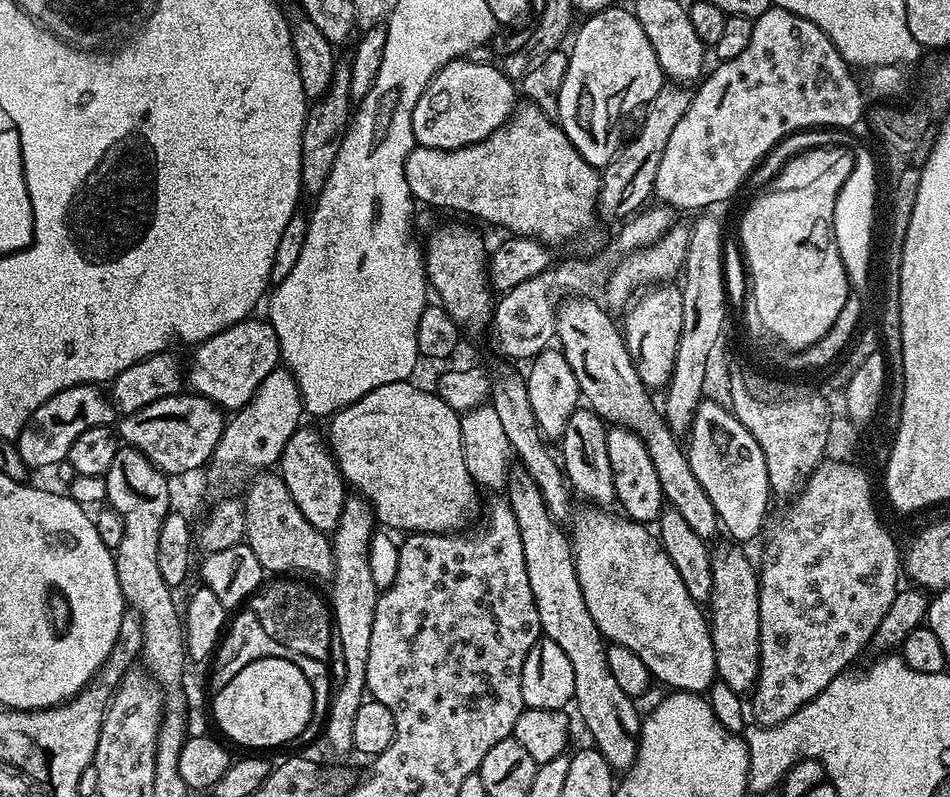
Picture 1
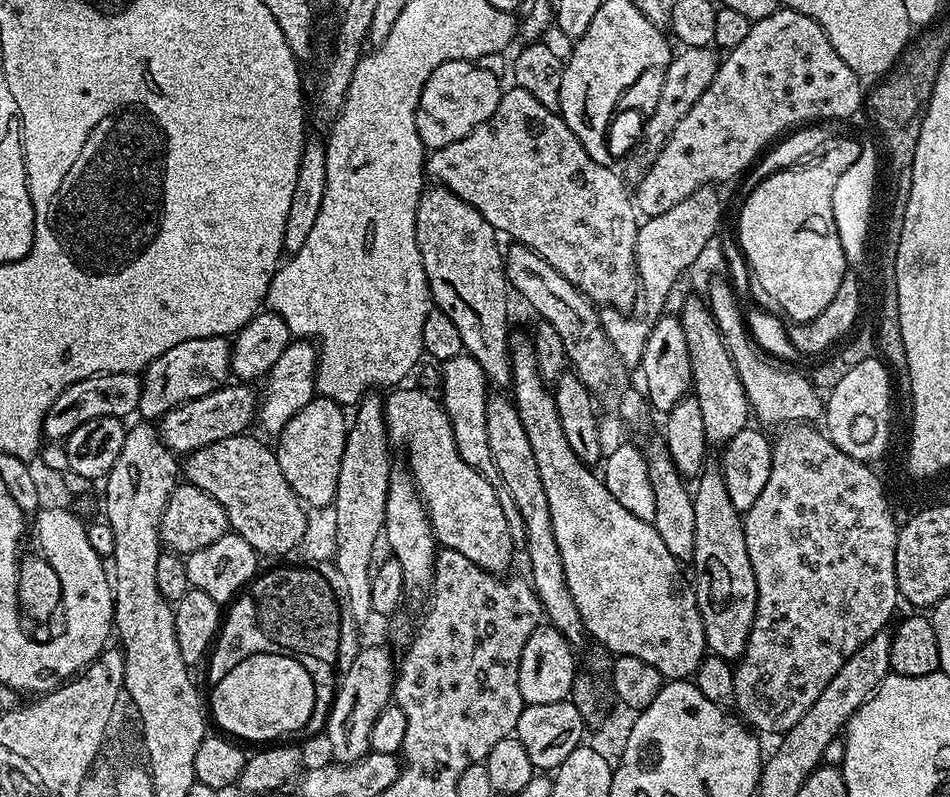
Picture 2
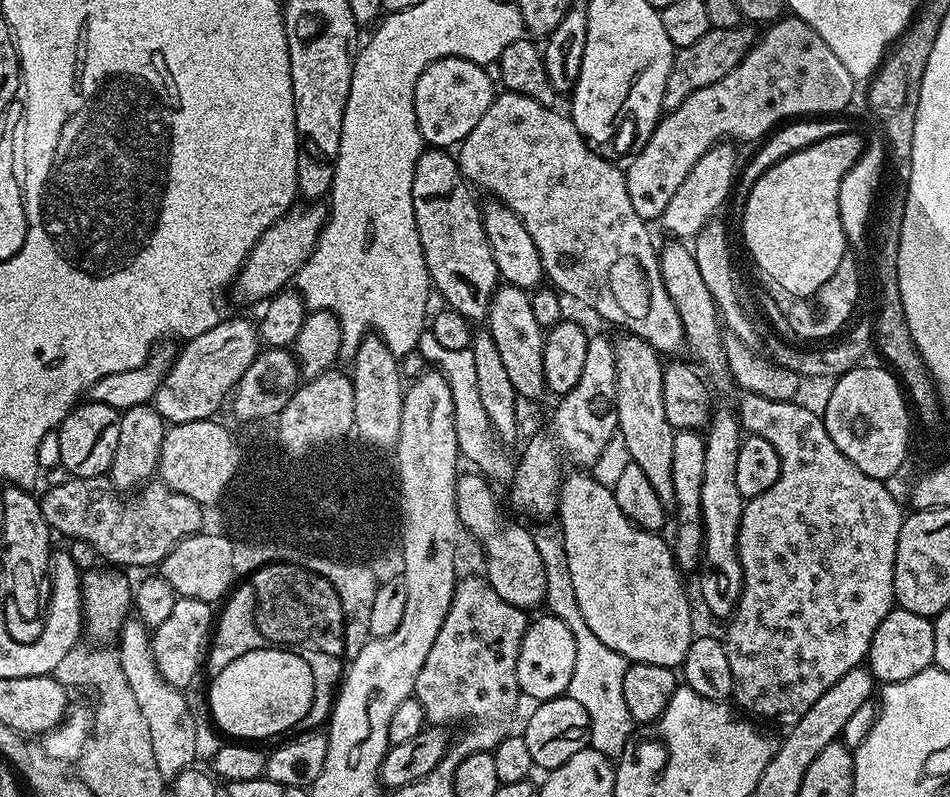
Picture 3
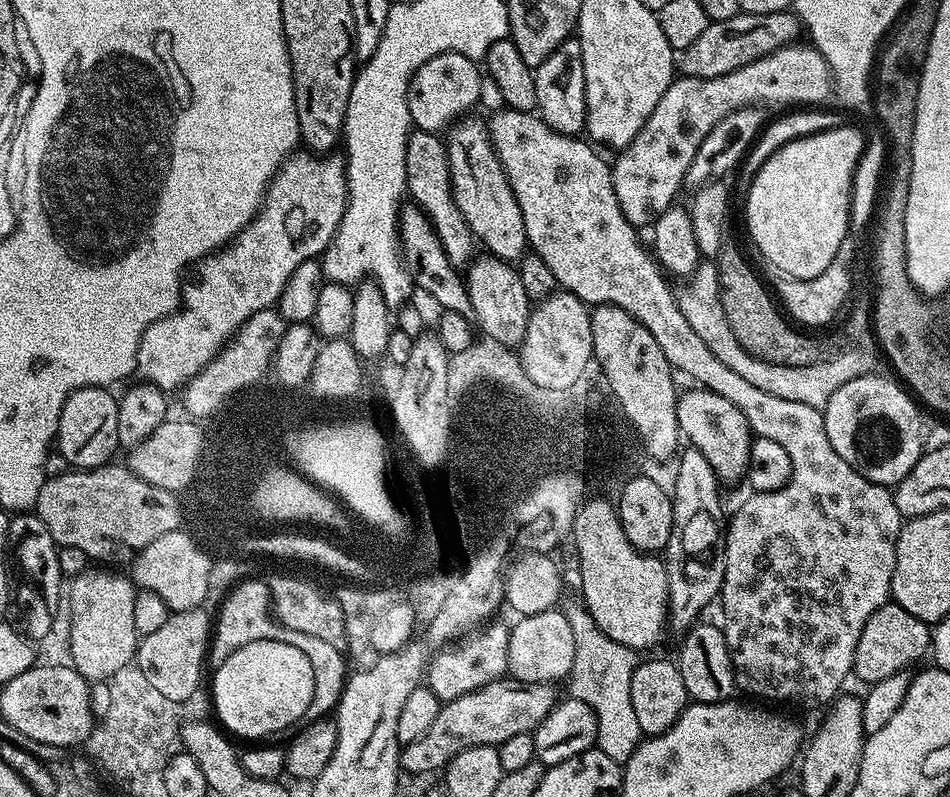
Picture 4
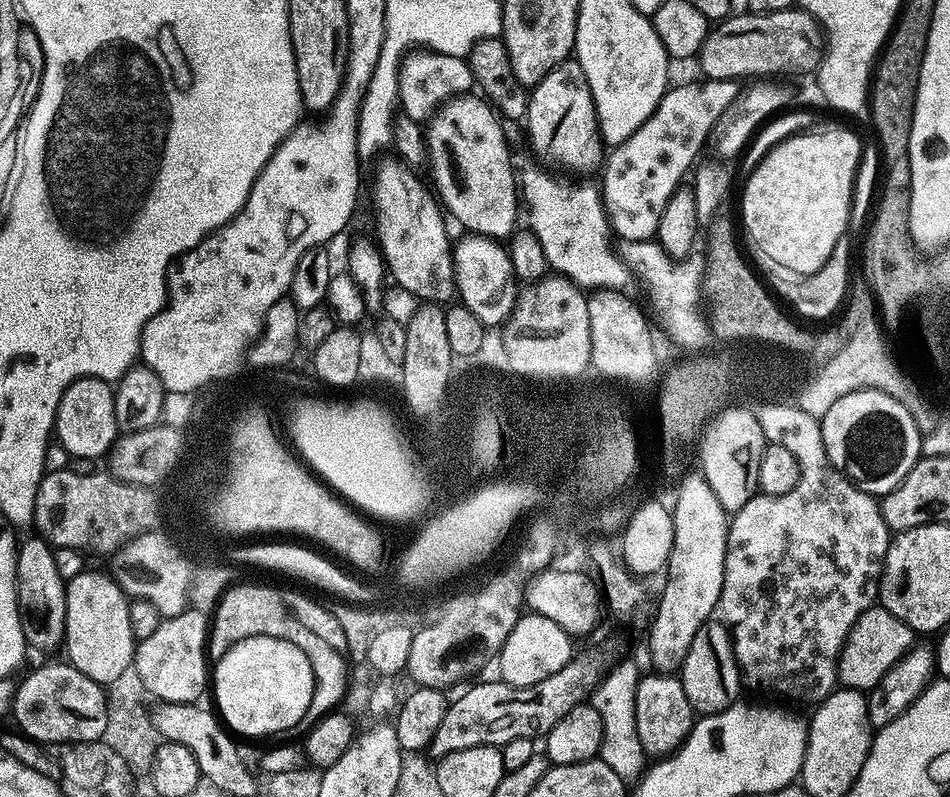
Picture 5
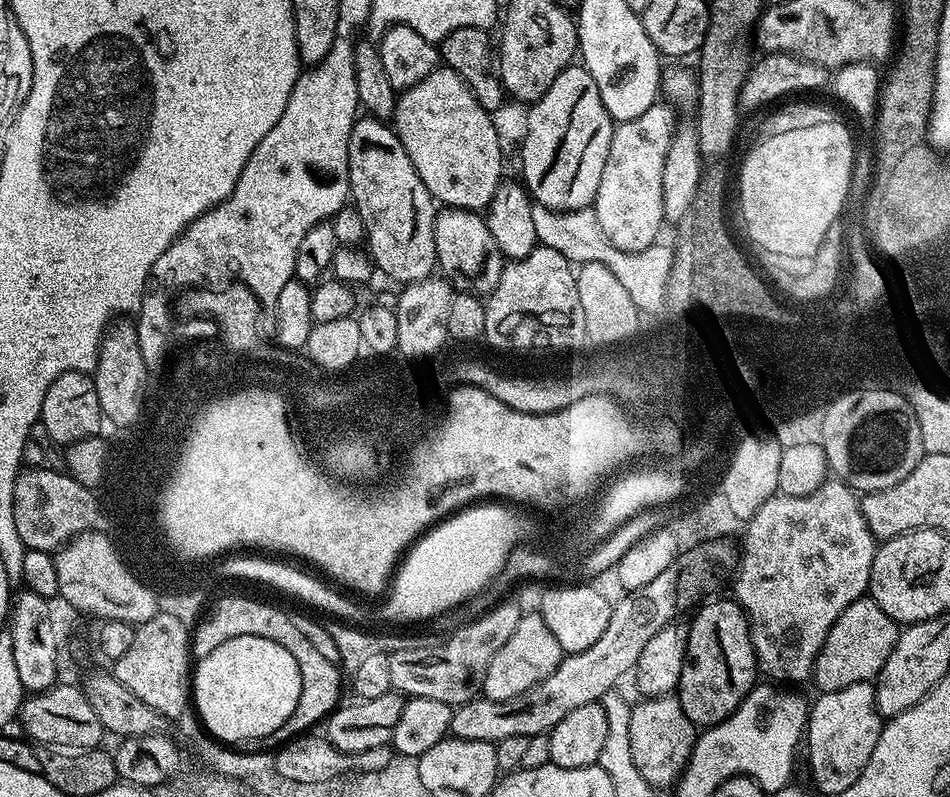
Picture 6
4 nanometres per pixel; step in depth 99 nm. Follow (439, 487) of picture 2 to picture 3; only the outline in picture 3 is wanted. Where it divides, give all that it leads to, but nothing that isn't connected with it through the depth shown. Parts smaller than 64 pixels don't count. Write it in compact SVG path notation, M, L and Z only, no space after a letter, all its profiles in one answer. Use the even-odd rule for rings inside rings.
M461 475L456 482L456 518L472 536L484 540L484 556L488 559L486 579L498 598L525 610L532 610L544 599L546 570L534 544L532 533L520 524L507 524L500 517L500 504L492 493L493 485L483 475Z

